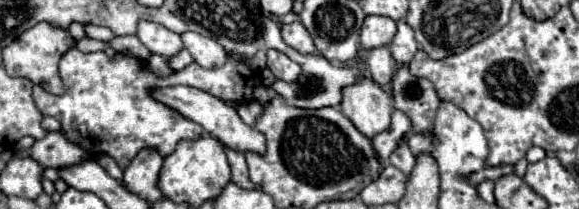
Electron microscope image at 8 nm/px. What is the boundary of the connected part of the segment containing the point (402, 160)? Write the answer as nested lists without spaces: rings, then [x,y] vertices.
[[[407,139],[401,143],[401,147],[397,147],[397,151],[389,157],[389,163],[393,165],[393,167],[397,167],[399,171],[403,171],[407,177],[411,175],[411,171],[413,171],[413,167],[415,167],[415,157],[413,157],[413,153],[409,151],[409,147],[407,147]]]

